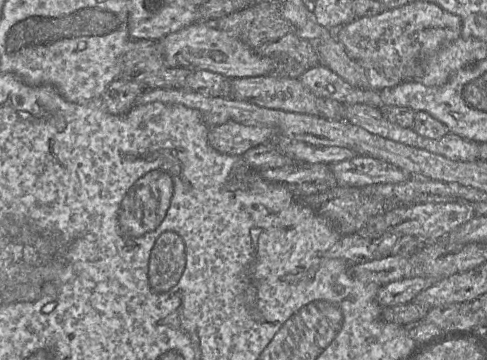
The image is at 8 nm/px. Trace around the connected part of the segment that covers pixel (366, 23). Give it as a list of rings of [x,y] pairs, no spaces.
[[[412,1],[374,16],[355,18],[334,31],[347,55],[360,65],[373,90],[383,90],[405,81],[419,80],[424,59],[460,38],[462,20],[439,5]]]

